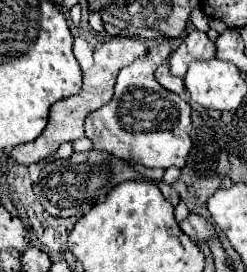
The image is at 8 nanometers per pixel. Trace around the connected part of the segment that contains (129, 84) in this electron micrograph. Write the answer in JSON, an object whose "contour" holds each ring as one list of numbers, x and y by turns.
{"contour":[[162,38,148,50,148,54,120,70,112,100,106,106,90,112,86,118,86,136,94,142,94,148,106,150,116,158,124,158,146,168,166,170,170,166,186,166,192,150,192,138,188,134,190,104,178,94,162,88,154,78,156,68,164,64,170,54,172,42,170,38]]}

